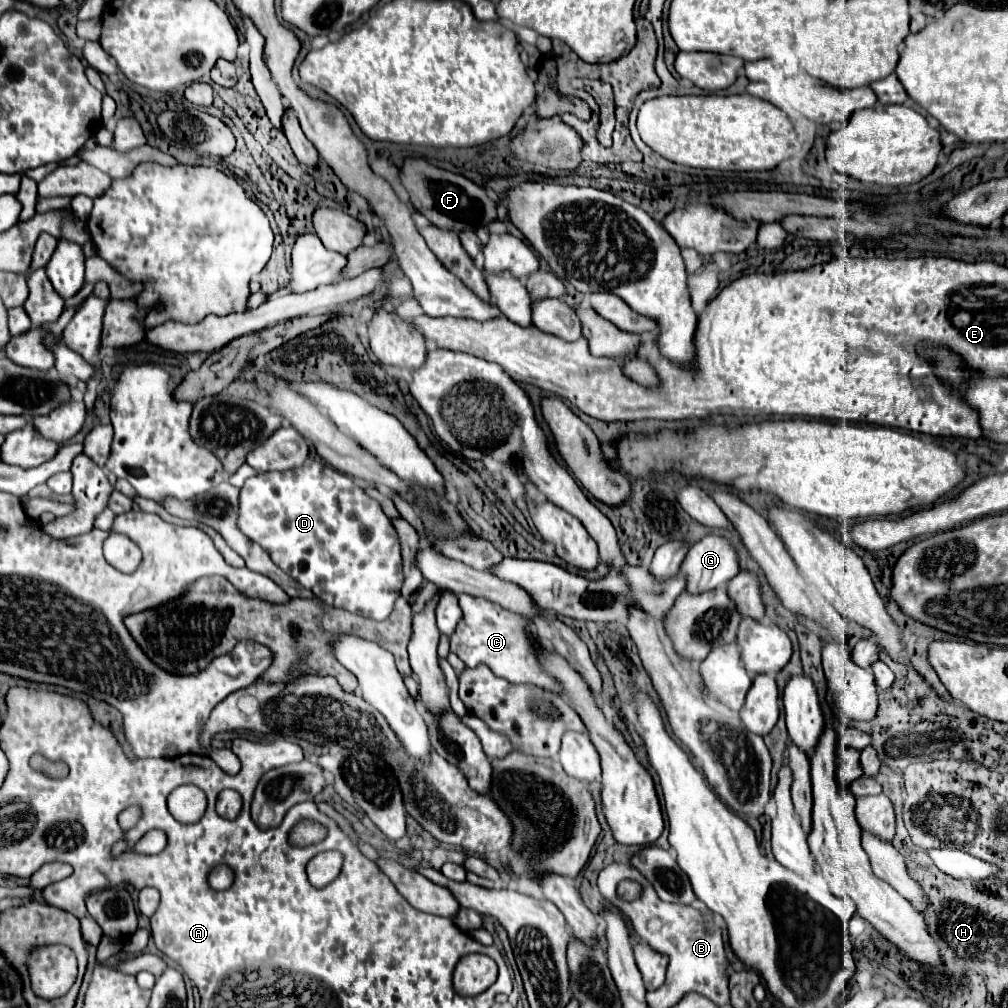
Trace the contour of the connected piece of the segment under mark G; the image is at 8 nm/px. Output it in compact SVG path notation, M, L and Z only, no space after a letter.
M706 535L690 547L680 571L688 579L688 593L712 591L740 571L740 555L726 537Z

